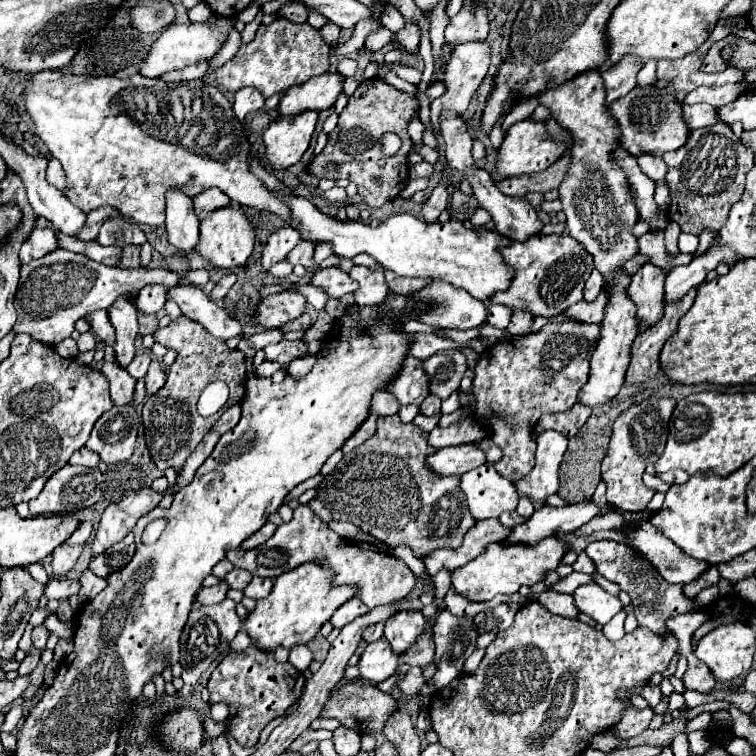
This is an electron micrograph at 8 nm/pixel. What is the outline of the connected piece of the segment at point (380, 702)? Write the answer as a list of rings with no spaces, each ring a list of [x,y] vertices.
[[[349,681],[339,685],[331,699],[327,701],[327,705],[321,711],[321,717],[333,717],[337,721],[341,721],[341,725],[355,729],[361,735],[367,733],[379,733],[385,727],[385,721],[391,717],[391,713],[399,707],[399,701],[383,691],[379,691],[375,685],[367,683],[367,681]]]

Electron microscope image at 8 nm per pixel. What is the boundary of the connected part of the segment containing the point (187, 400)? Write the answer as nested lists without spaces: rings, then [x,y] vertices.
[[[181,316],[171,321],[166,327],[159,327],[153,333],[155,341],[165,345],[167,349],[177,351],[177,357],[167,373],[167,383],[151,397],[147,397],[143,405],[143,425],[145,425],[145,439],[147,449],[151,453],[153,463],[159,471],[165,471],[173,467],[177,473],[183,469],[185,459],[193,449],[199,445],[199,441],[205,437],[205,433],[215,425],[215,421],[221,417],[221,411],[211,417],[201,417],[197,413],[197,399],[201,391],[217,381],[223,379],[231,391],[229,401],[225,407],[231,407],[245,397],[245,381],[247,381],[247,369],[245,369],[245,355],[237,349],[229,349],[225,341],[211,337],[199,323],[189,321]]]

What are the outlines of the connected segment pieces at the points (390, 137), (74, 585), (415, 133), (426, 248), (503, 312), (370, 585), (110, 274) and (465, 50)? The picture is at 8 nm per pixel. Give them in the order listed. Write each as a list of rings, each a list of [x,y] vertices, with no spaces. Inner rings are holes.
[[[386,133],[381,139],[381,146],[386,155],[394,155],[401,145],[401,139],[394,133]]]
[[[55,579],[55,581],[49,581],[47,583],[47,589],[45,589],[45,597],[47,599],[65,599],[65,597],[71,597],[71,595],[77,595],[81,589],[81,583],[79,579]]]
[[[417,115],[417,119],[413,119],[411,125],[409,125],[409,135],[411,135],[411,141],[413,141],[413,151],[417,151],[417,147],[423,145],[423,141],[421,141],[423,131],[425,131],[425,127],[423,127],[423,123],[419,121],[419,115]]]
[[[41,71],[41,73],[35,73],[29,81],[27,81],[27,91],[25,91],[25,103],[27,103],[27,109],[29,109],[29,115],[35,123],[35,131],[37,135],[41,137],[41,141],[45,141],[45,145],[49,147],[51,155],[55,159],[61,161],[63,165],[63,171],[67,175],[67,197],[69,201],[73,201],[73,205],[79,205],[79,209],[83,213],[89,213],[97,207],[103,207],[103,205],[111,205],[115,207],[123,217],[129,217],[133,219],[135,223],[139,225],[151,225],[151,227],[163,227],[165,225],[165,193],[169,189],[181,189],[187,197],[197,197],[197,193],[203,193],[205,189],[211,189],[211,187],[217,187],[221,189],[229,199],[237,201],[239,205],[243,207],[251,207],[251,209],[257,209],[257,211],[267,211],[267,213],[273,213],[277,217],[281,217],[287,225],[295,227],[301,237],[305,241],[313,241],[313,243],[331,243],[333,245],[333,253],[339,255],[339,257],[345,257],[345,259],[353,259],[355,255],[359,253],[367,253],[371,255],[377,263],[381,263],[385,269],[391,269],[395,271],[397,275],[403,275],[403,277],[437,277],[437,279],[443,279],[447,283],[451,283],[453,287],[457,289],[465,289],[469,295],[473,295],[475,299],[479,301],[489,301],[489,297],[493,297],[493,293],[497,291],[505,291],[509,289],[509,281],[513,281],[513,269],[509,269],[509,265],[505,265],[499,249],[501,247],[507,247],[511,243],[511,239],[499,235],[497,231],[473,231],[473,229],[467,229],[461,221],[447,221],[447,223],[423,223],[419,219],[415,219],[413,215],[407,215],[407,213],[399,213],[399,215],[391,215],[385,223],[381,223],[379,227],[371,227],[371,225],[365,225],[361,221],[341,221],[337,217],[329,217],[325,213],[321,213],[309,199],[305,197],[299,197],[299,195],[283,195],[279,191],[271,191],[263,185],[263,181],[251,173],[249,169],[249,153],[251,153],[251,145],[247,143],[245,139],[245,133],[243,133],[243,125],[239,123],[239,119],[235,117],[233,113],[233,107],[231,103],[227,101],[227,97],[221,93],[219,87],[211,85],[211,83],[205,83],[201,79],[195,79],[195,81],[181,81],[181,83],[165,83],[161,79],[145,79],[141,75],[133,75],[133,77],[127,77],[127,79],[117,79],[117,77],[75,77],[75,75],[63,75],[59,71]],[[213,125],[213,139],[199,139],[205,131],[205,127]]]
[[[487,305],[487,323],[497,329],[507,329],[513,311],[505,305]]]
[[[299,505],[293,511],[293,519],[289,523],[279,525],[275,535],[269,541],[265,541],[265,545],[249,551],[231,549],[229,553],[225,553],[225,557],[233,563],[233,567],[239,567],[249,571],[251,575],[269,577],[269,579],[275,579],[281,573],[287,573],[311,559],[319,559],[323,561],[323,565],[331,567],[337,573],[333,585],[357,585],[359,589],[357,597],[369,609],[397,603],[397,599],[403,601],[409,595],[409,589],[413,589],[413,581],[415,581],[415,575],[401,559],[387,553],[365,551],[355,541],[343,539],[341,535],[331,531],[327,523],[323,523],[307,505]]]
[[[55,249],[37,261],[21,265],[21,279],[15,295],[15,309],[19,315],[13,331],[27,333],[47,345],[57,345],[73,333],[77,319],[97,309],[109,309],[117,297],[139,291],[149,283],[175,287],[179,281],[181,275],[169,269],[115,269],[91,261],[81,253]]]
[[[475,41],[475,43],[463,43],[463,45],[457,45],[453,49],[453,55],[447,63],[447,69],[445,69],[445,95],[435,99],[431,103],[431,121],[435,125],[435,137],[441,139],[441,131],[439,131],[439,113],[443,109],[455,109],[459,115],[467,109],[471,97],[475,95],[475,91],[479,89],[481,81],[485,79],[487,75],[487,69],[489,69],[489,63],[491,63],[491,47],[489,43],[485,41]]]

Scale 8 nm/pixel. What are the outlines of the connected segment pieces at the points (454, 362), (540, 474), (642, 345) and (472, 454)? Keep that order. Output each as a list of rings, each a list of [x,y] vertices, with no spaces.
[[[443,351],[423,361],[423,367],[431,381],[431,393],[447,399],[459,389],[459,383],[467,371],[467,359],[461,351]]]
[[[543,431],[535,437],[535,443],[537,463],[529,475],[515,481],[515,487],[533,501],[545,501],[559,489],[559,463],[567,449],[567,437],[557,431]]]
[[[697,287],[689,289],[689,293],[681,301],[667,303],[663,319],[637,335],[637,339],[633,341],[633,347],[631,347],[633,353],[631,353],[631,363],[627,369],[629,383],[645,381],[659,373],[659,353],[661,353],[665,341],[673,333],[677,333],[677,323],[691,309],[695,295],[697,295]]]
[[[461,443],[455,447],[443,447],[429,457],[429,467],[441,475],[461,475],[485,463],[485,453],[475,443]]]

